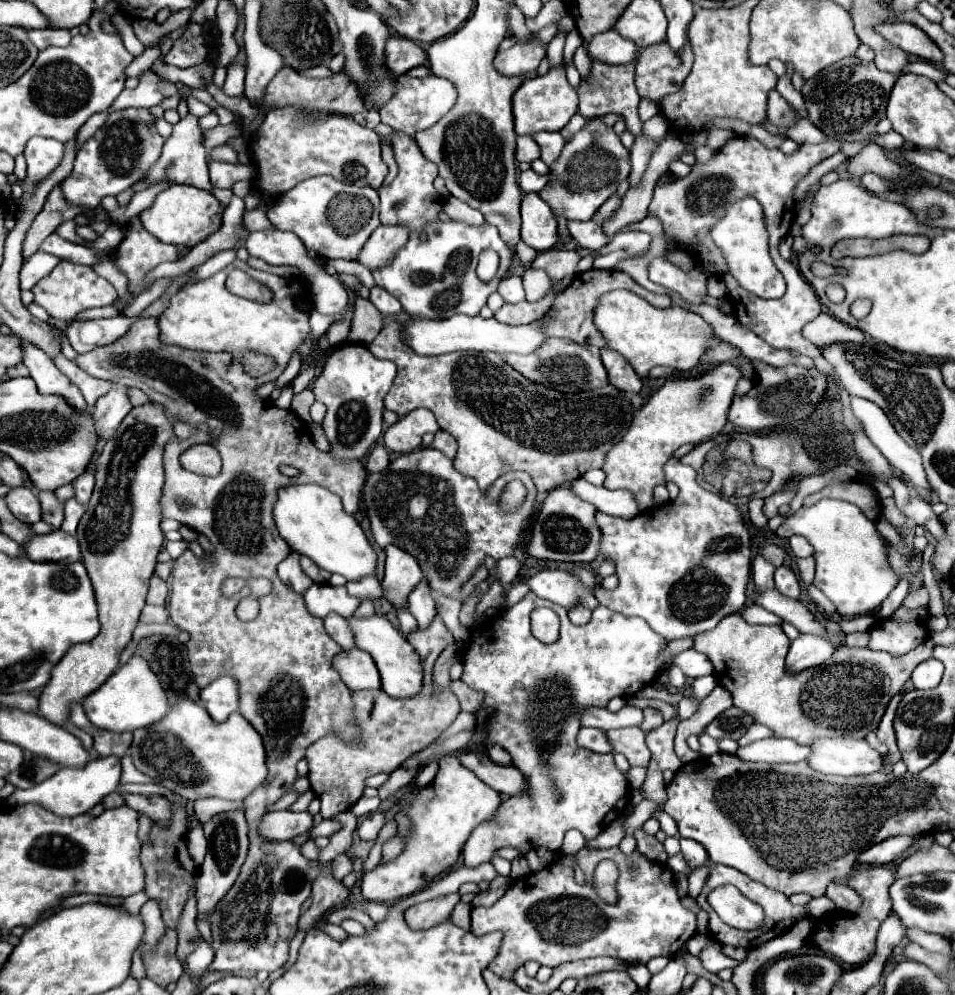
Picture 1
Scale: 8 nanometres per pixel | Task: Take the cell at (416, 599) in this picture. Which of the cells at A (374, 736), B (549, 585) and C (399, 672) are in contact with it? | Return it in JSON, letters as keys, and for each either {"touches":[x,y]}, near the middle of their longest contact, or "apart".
{"A":{"touches":[427,626]},"B":"apart","C":"apart"}

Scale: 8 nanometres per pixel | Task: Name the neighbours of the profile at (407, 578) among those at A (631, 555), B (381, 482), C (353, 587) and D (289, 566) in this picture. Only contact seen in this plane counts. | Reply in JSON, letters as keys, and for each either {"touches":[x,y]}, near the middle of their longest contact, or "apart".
{"A":"apart","B":{"touches":[411,557]},"C":{"touches":[382,589]},"D":"apart"}

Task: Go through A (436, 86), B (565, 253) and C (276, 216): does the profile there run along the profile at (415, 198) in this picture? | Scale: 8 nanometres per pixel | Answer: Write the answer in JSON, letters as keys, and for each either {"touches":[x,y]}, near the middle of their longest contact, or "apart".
{"A":{"touches":[403,132]},"B":"apart","C":{"touches":[379,205]}}

